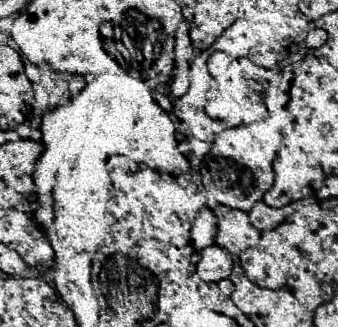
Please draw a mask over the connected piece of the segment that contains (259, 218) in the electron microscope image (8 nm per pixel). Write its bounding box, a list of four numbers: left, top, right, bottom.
[249,201,291,231]

